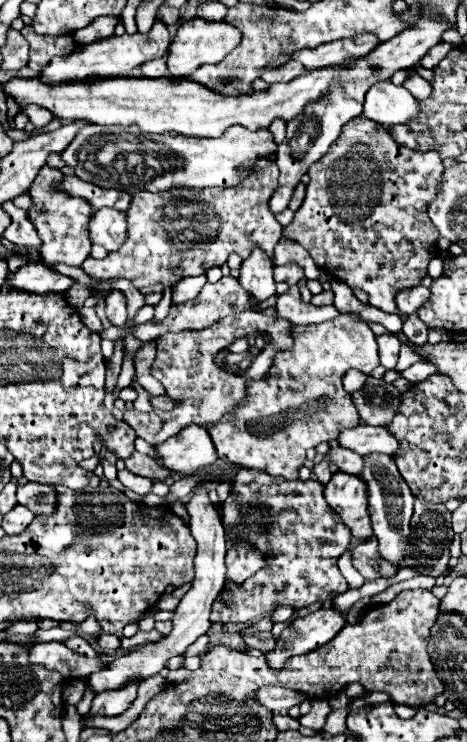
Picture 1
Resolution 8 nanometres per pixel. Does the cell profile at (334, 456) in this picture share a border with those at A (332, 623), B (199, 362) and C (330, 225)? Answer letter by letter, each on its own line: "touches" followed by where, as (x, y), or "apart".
A: apart
B: apart
C: apart

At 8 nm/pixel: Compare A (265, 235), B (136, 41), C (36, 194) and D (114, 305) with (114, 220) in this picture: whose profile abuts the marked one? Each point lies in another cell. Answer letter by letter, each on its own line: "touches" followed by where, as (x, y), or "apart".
A: touches (126, 234)
B: apart
C: touches (88, 227)
D: apart

